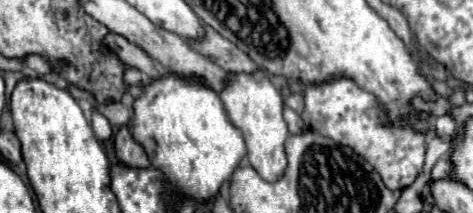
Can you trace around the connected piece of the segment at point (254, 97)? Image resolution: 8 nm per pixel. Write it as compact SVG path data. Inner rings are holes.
M258 70L254 74L230 74L228 86L220 92L220 100L226 106L228 118L236 128L240 128L244 136L250 166L268 182L280 180L288 164L284 152L284 140L290 136L288 126L282 118L284 106L282 106L280 92L272 86L268 76L262 70Z

